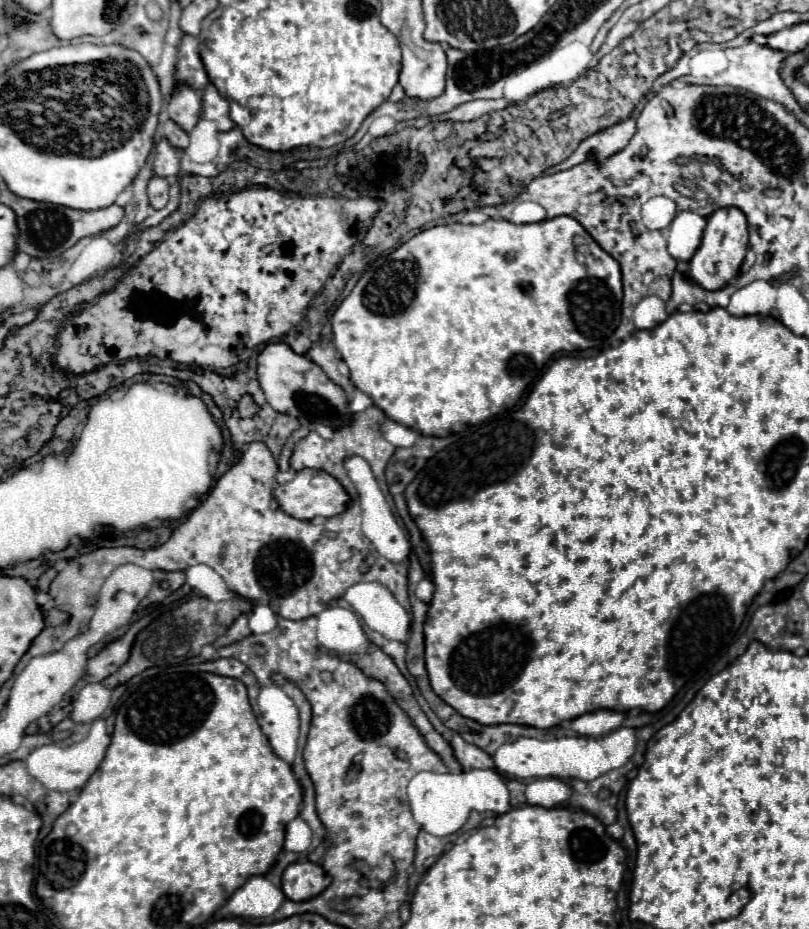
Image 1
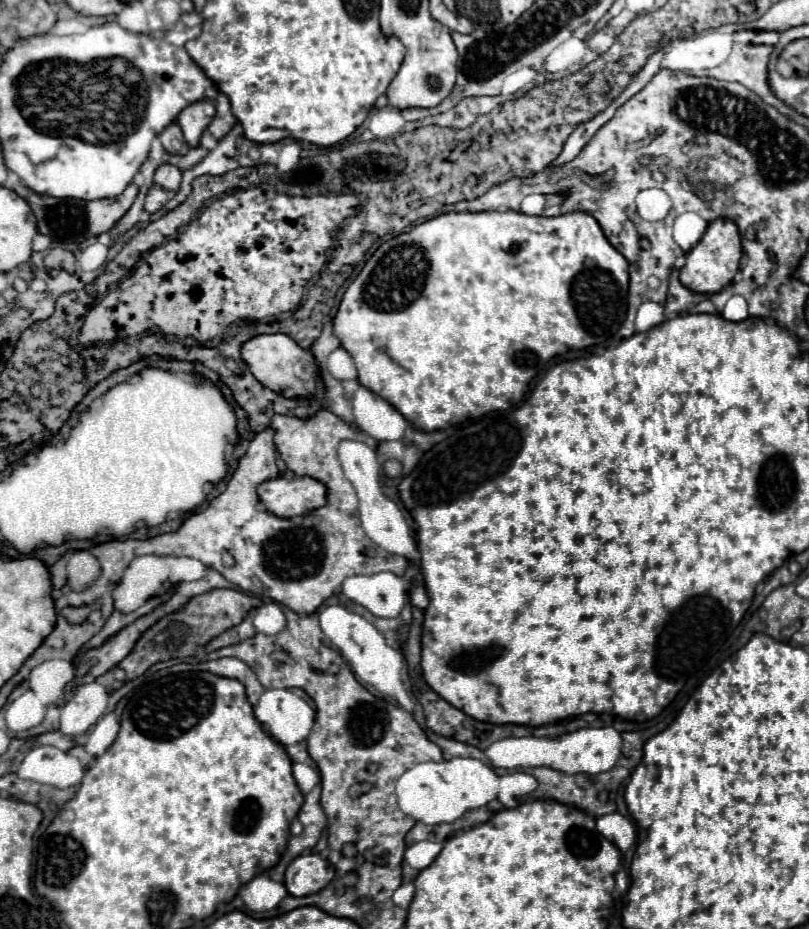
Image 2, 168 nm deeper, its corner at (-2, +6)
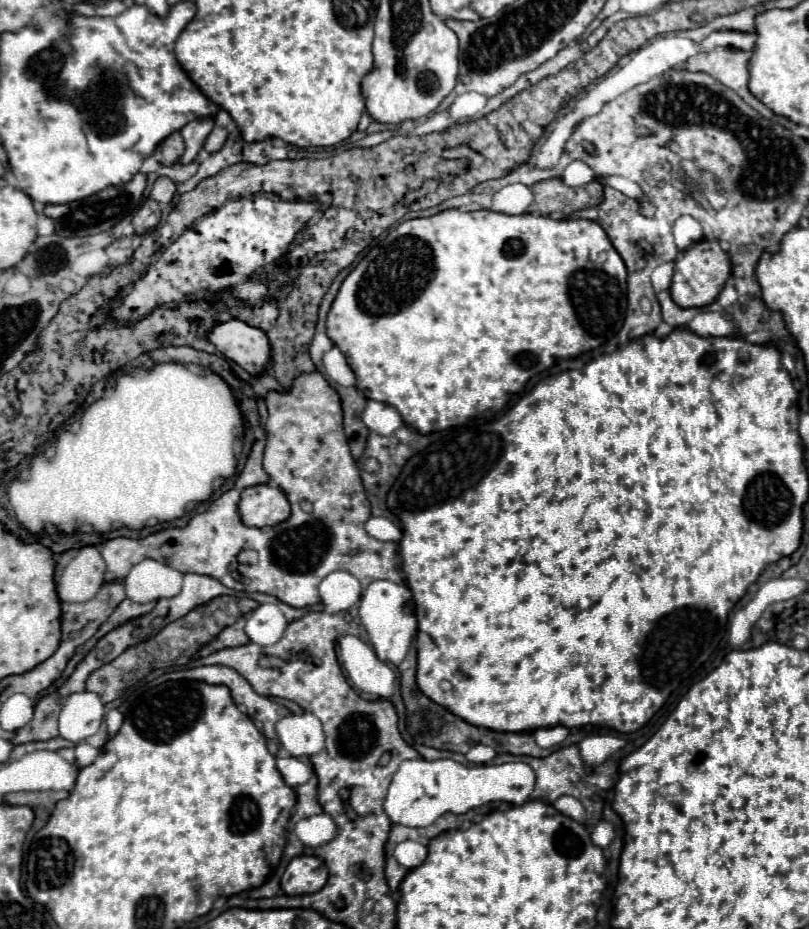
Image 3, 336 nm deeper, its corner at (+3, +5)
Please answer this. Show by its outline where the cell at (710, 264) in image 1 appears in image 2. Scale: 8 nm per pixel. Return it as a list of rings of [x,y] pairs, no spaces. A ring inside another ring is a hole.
[[[718,218],[716,222],[708,224],[708,230],[704,232],[702,240],[686,254],[686,264],[680,270],[680,282],[690,292],[716,294],[734,280],[740,258],[742,258],[742,246],[740,246],[740,234],[736,230],[736,224]]]

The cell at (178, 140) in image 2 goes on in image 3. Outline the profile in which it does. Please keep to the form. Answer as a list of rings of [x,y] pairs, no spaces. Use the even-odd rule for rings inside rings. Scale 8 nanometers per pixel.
[[[171,133],[167,139],[163,139],[157,145],[157,149],[153,151],[153,157],[163,165],[173,165],[181,159],[183,149],[185,149],[185,145],[183,145],[181,133]]]

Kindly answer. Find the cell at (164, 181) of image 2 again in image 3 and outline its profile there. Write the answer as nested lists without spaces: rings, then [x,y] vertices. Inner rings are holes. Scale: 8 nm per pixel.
[[[159,177],[159,179],[153,183],[151,199],[159,201],[159,203],[169,203],[169,201],[175,197],[175,189],[177,189],[177,185],[175,185],[169,177]]]

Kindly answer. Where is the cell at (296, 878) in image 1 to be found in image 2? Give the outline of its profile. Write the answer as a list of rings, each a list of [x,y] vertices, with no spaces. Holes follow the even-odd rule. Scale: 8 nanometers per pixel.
[[[302,854],[286,868],[284,886],[292,896],[320,892],[334,878],[334,866],[320,854]]]

